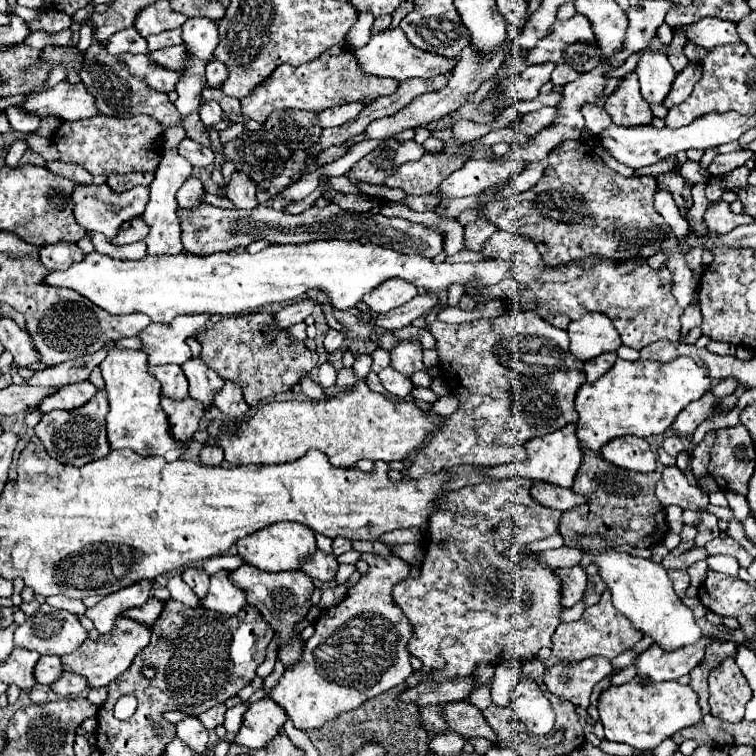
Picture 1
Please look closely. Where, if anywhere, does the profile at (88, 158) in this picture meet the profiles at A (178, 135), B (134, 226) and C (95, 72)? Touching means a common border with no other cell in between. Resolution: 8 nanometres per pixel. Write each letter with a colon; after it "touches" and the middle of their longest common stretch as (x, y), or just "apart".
A: touches (159, 160)
B: apart
C: touches (134, 115)

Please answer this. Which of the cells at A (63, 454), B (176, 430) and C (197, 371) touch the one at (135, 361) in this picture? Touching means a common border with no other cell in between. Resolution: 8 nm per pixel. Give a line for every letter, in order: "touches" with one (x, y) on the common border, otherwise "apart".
A: touches (105, 419)
B: touches (169, 425)
C: apart

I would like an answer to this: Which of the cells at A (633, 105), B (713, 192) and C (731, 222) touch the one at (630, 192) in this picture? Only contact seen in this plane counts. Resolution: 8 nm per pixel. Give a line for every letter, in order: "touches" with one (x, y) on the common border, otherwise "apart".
A: apart
B: apart
C: apart

